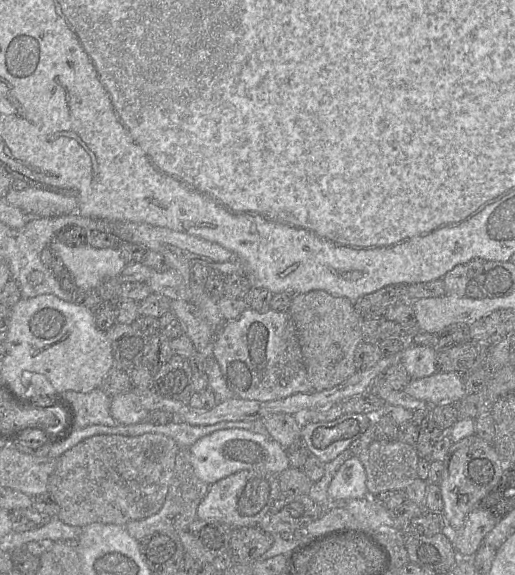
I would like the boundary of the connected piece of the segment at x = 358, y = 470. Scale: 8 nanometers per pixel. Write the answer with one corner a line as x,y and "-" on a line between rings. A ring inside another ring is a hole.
352,456
340,466
327,491
334,504
366,497
366,473
358,457

